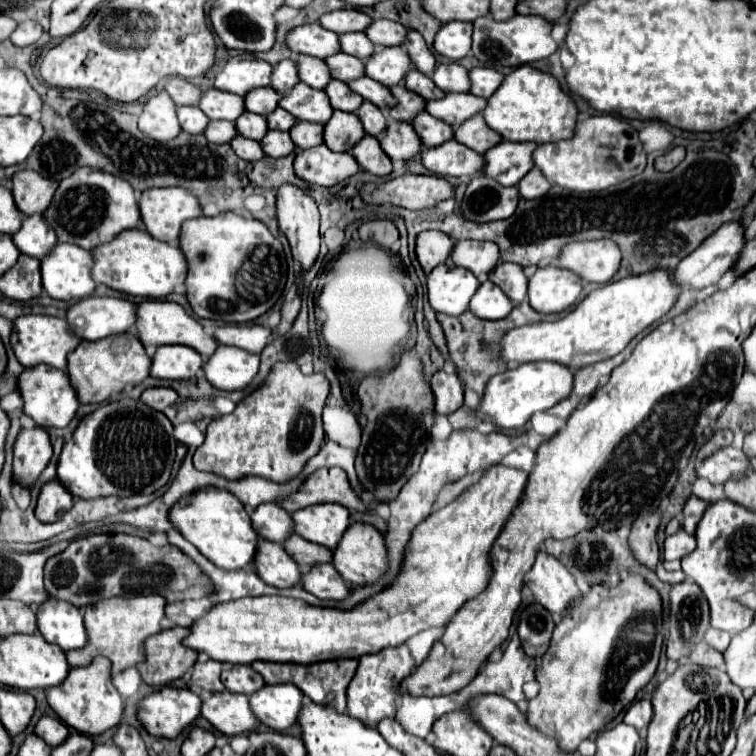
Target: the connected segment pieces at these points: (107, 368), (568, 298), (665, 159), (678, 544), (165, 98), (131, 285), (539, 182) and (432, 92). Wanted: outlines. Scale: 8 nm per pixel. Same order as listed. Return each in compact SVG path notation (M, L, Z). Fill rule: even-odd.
M113 335L99 341L81 341L69 355L69 379L77 391L79 403L103 403L115 393L121 393L125 385L139 385L149 377L151 357L145 353L143 343L131 335Z
M557 265L539 267L529 279L529 303L539 313L561 313L581 295L583 279Z
M677 145L677 147L669 149L667 153L663 153L663 155L659 155L659 157L655 159L655 169L667 173L667 171L675 169L683 159L685 159L685 147Z
M677 531L675 535L665 539L663 545L663 559L665 561L675 561L675 559L683 559L685 555L689 555L695 549L695 537L687 535L685 531Z
M159 91L143 103L139 129L155 141L169 141L179 135L181 127L175 115L175 103L165 91Z
M129 229L119 233L111 243L93 249L93 257L95 265L91 273L97 283L137 297L165 297L173 293L175 285L185 283L187 277L187 261L183 259L181 247L157 241L145 229Z
M533 167L521 181L519 181L519 195L523 199L537 199L541 195L545 195L551 187L551 183L541 175L541 171L537 167Z
M409 69L409 71L407 71L403 83L405 83L407 89L415 91L415 93L421 95L423 99L439 99L439 97L445 95L427 75L423 75L421 71L415 71L415 69Z

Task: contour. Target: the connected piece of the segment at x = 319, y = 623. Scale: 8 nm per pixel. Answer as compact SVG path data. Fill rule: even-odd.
M493 465L491 469L487 469L477 483L465 489L449 505L433 511L423 523L419 523L419 527L415 527L409 541L409 549L405 553L403 571L395 579L395 583L383 593L371 597L367 603L351 611L311 607L299 599L277 595L237 599L215 605L205 617L195 621L195 625L191 627L191 635L183 643L187 647L207 653L215 661L231 665L251 665L253 661L311 665L329 659L359 659L361 655L367 653L377 653L387 647L403 645L409 637L417 635L419 631L445 625L451 621L451 617L461 609L465 601L473 599L483 591L483 587L487 587L493 575L491 547L495 539L501 535L513 511L517 509L517 503L521 503L527 477L529 473L515 467Z

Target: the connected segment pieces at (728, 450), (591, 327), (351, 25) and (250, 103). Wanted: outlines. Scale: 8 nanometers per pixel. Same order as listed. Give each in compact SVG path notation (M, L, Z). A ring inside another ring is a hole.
M723 447L713 455L709 455L707 459L703 459L695 467L695 473L697 477L705 477L713 485L717 485L729 479L739 479L747 469L749 469L749 461L743 451L733 447Z
M655 269L643 275L623 277L609 285L591 291L573 311L565 313L557 321L539 321L507 331L499 339L499 359L509 367L529 361L555 361L569 369L583 369L621 353L629 341L661 319L677 301L679 289L671 283L669 273Z
M339 9L323 13L319 23L335 33L349 33L349 31L363 31L371 23L371 17L359 9Z
M257 87L257 89L251 89L243 99L245 99L247 111L267 115L277 107L281 95L277 91L271 91L271 87Z

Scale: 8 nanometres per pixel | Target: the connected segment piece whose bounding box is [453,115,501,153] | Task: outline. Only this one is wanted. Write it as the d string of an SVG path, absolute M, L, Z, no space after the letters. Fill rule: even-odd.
M473 115L465 123L461 123L455 129L455 141L467 145L469 149L475 149L477 153L485 153L489 147L497 145L501 141L501 135L491 131L481 115Z

